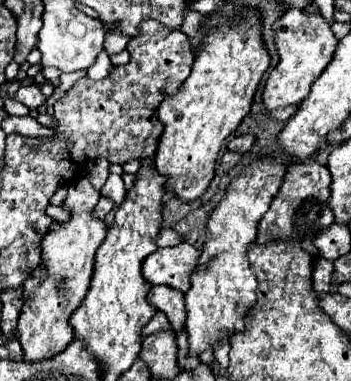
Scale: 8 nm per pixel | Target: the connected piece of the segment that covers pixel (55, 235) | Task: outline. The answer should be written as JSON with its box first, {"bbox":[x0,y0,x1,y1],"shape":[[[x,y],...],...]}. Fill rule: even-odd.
{"bbox":[17,180,107,362],"shape":[[[87,180],[69,184],[69,194],[63,208],[69,210],[67,222],[55,222],[53,228],[43,236],[41,244],[41,266],[23,282],[23,306],[17,324],[17,340],[23,346],[25,362],[47,360],[63,352],[73,342],[73,328],[69,324],[75,308],[85,300],[93,276],[95,252],[105,240],[107,224],[93,216],[99,192]]]}

